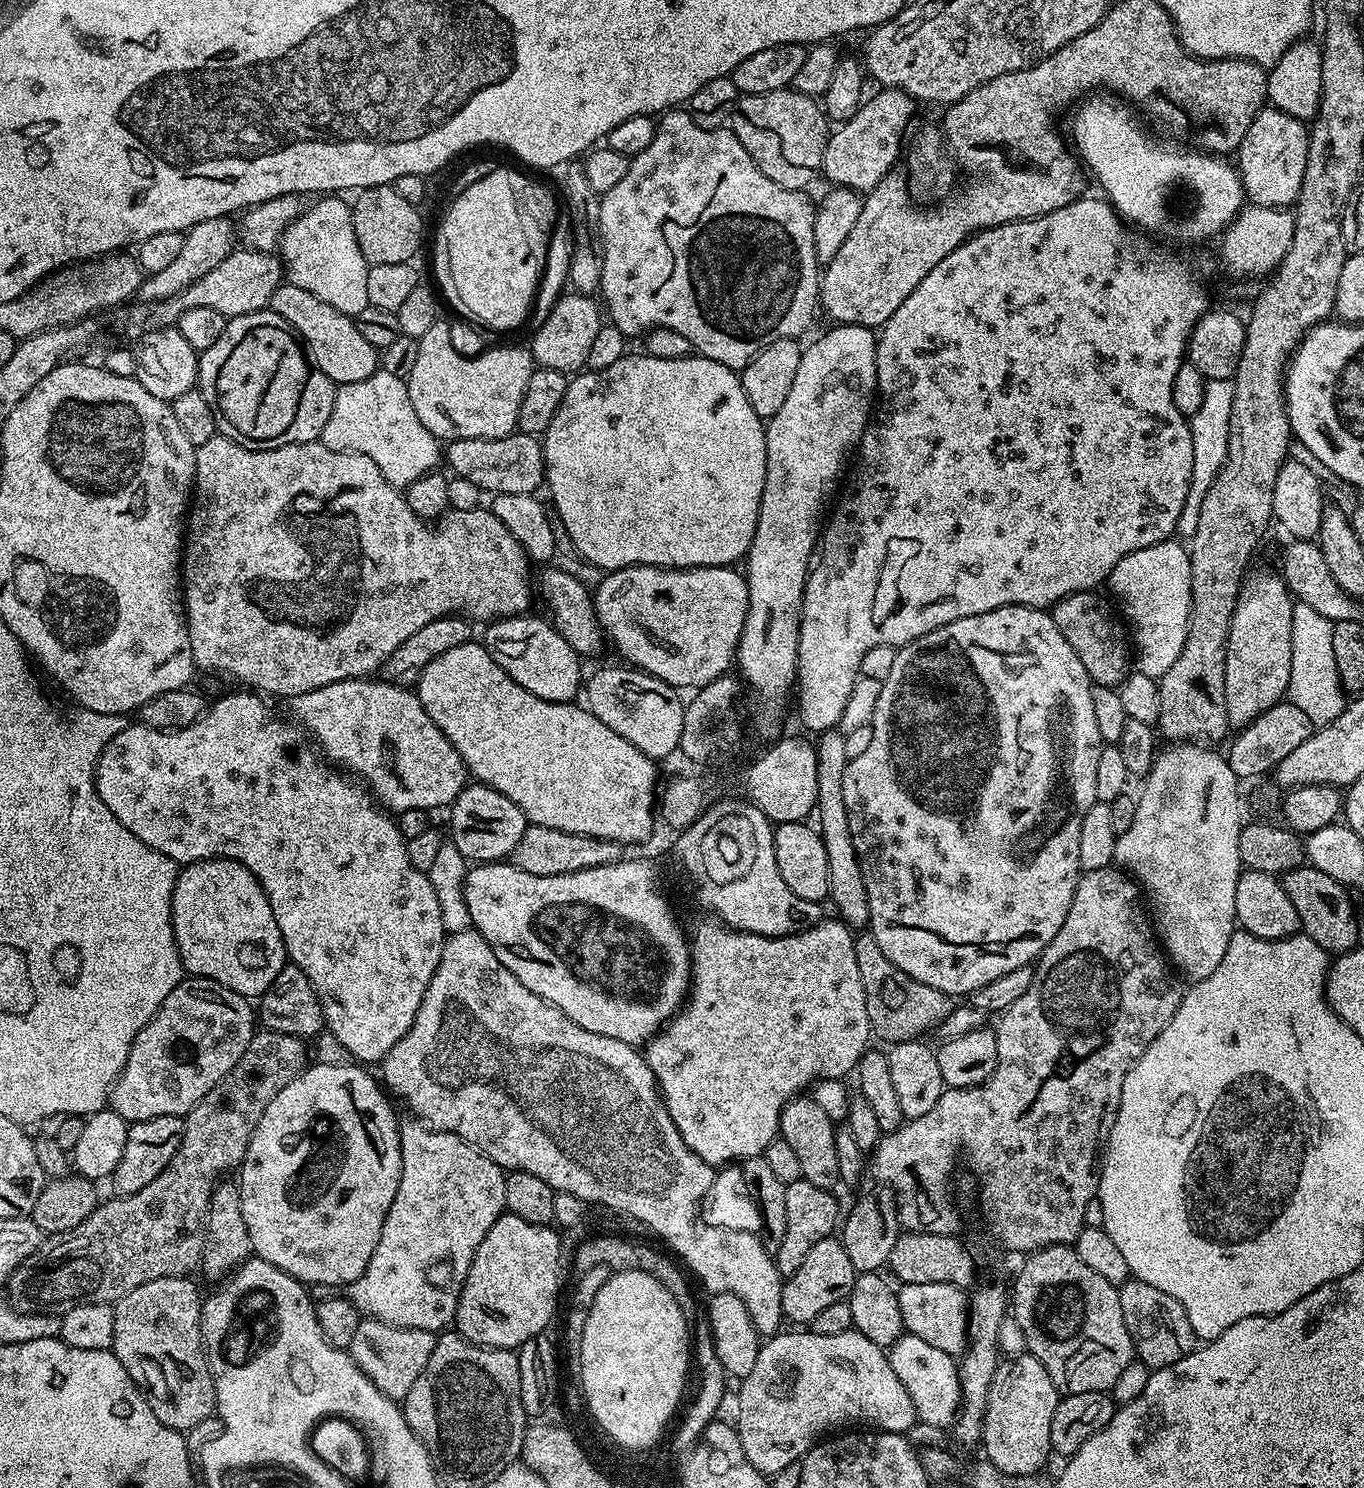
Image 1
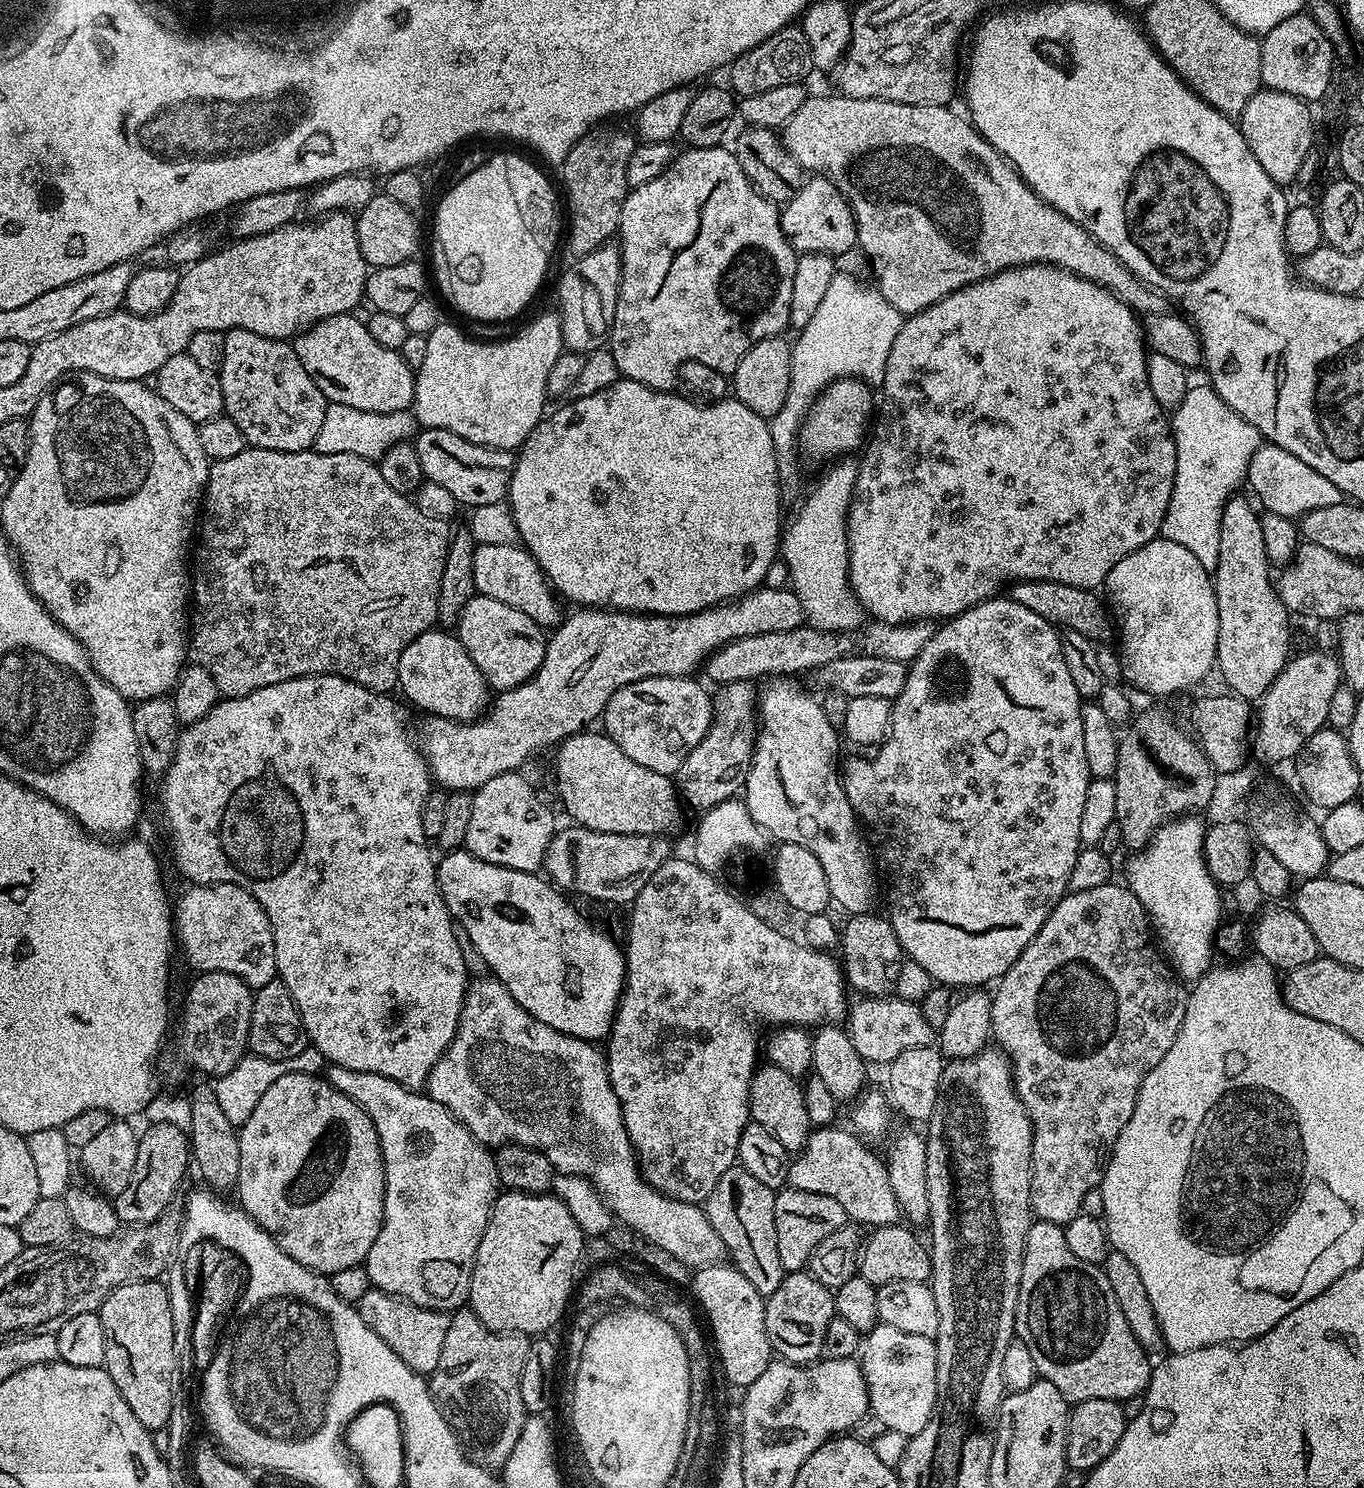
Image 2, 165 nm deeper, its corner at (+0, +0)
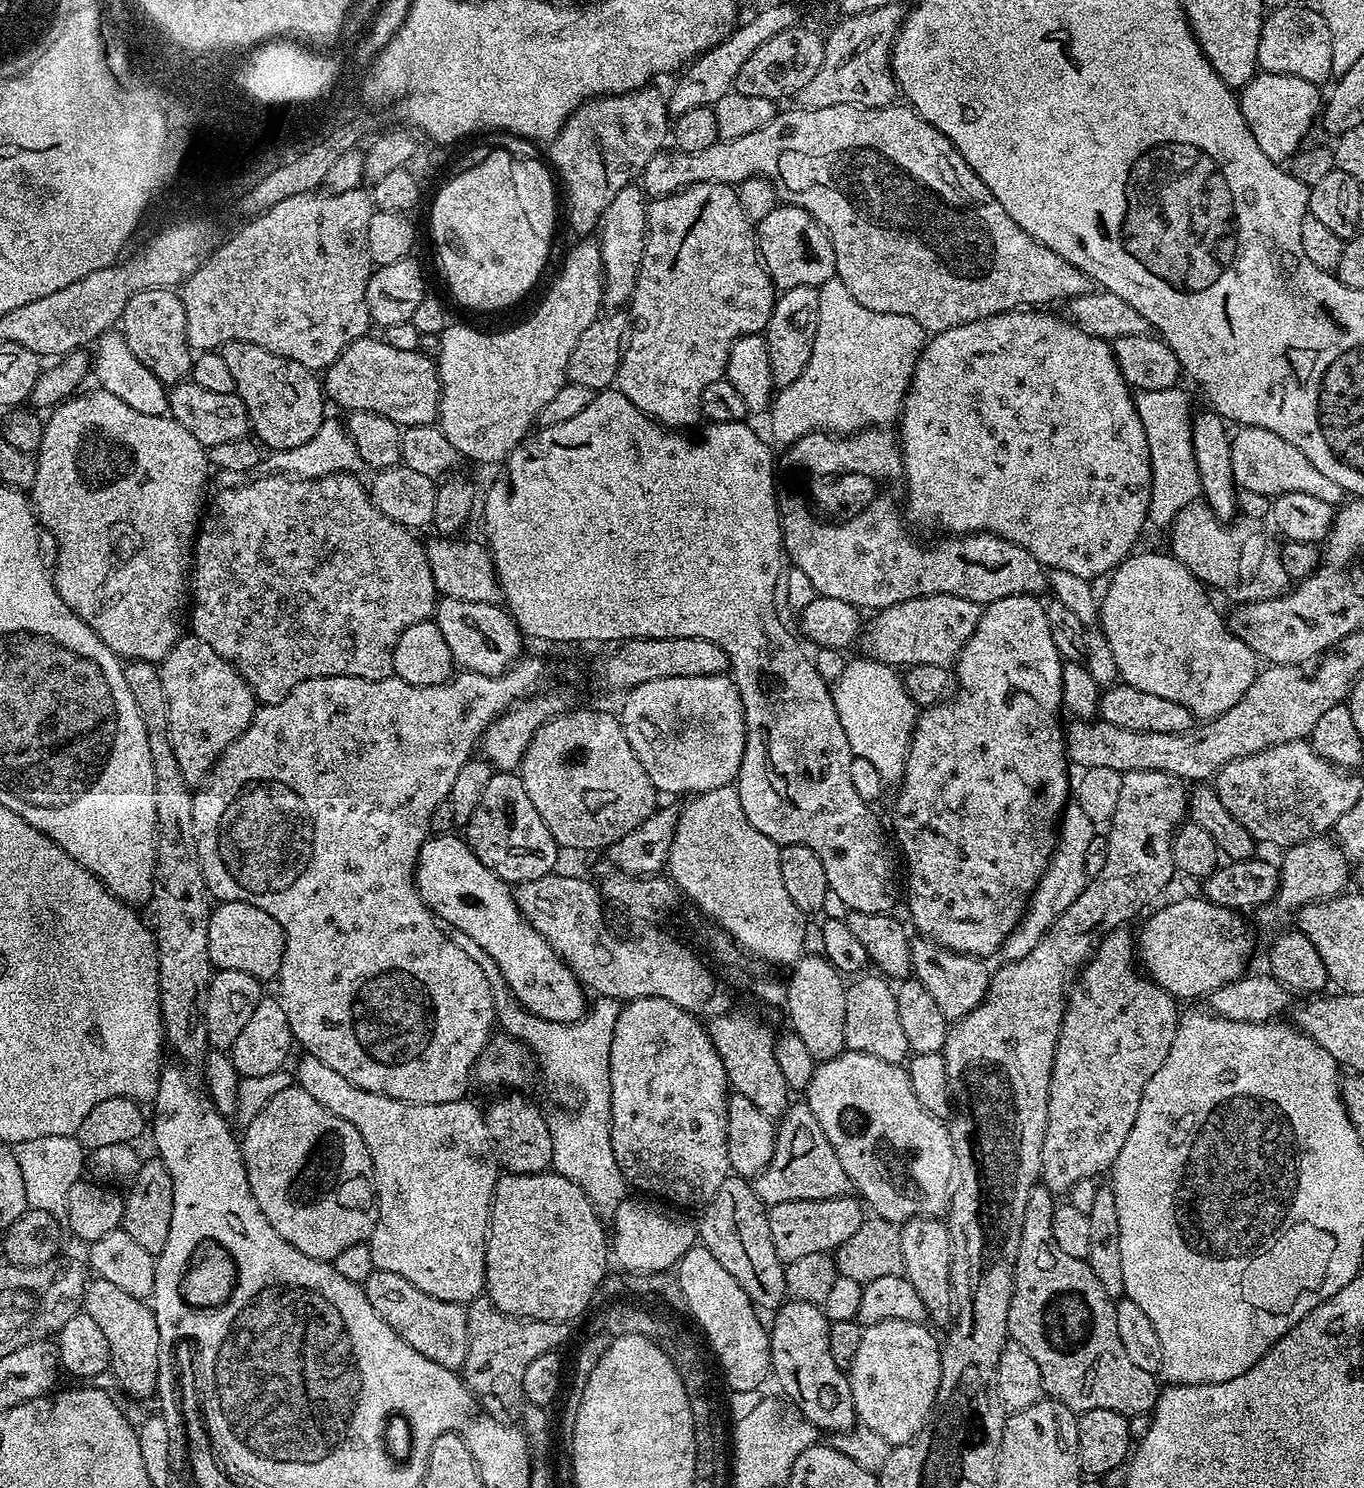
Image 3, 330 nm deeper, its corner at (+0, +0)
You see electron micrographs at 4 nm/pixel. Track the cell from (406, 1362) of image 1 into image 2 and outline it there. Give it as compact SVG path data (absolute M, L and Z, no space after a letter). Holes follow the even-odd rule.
M371 1287L362 1295L358 1307L362 1322L410 1366L410 1370L421 1374L431 1374L438 1366L438 1358L442 1358L442 1344L446 1342L446 1330L450 1319L449 1313L435 1312L432 1308L423 1308L409 1300L403 1300L380 1288Z

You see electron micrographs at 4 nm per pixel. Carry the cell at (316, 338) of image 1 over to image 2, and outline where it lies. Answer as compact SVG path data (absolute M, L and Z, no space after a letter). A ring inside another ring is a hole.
M356 314L331 316L295 337L294 347L306 374L314 378L329 404L354 406L363 412L407 412L414 398L414 369L394 348L383 348L370 338L370 330Z

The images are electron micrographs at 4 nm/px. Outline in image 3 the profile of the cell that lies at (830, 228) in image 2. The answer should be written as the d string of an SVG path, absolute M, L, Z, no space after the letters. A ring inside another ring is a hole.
M785 203L766 214L758 221L756 239L760 249L760 259L768 270L768 277L777 289L787 290L806 286L819 288L820 285L836 276L834 246L826 229L815 220L811 213L797 204Z

